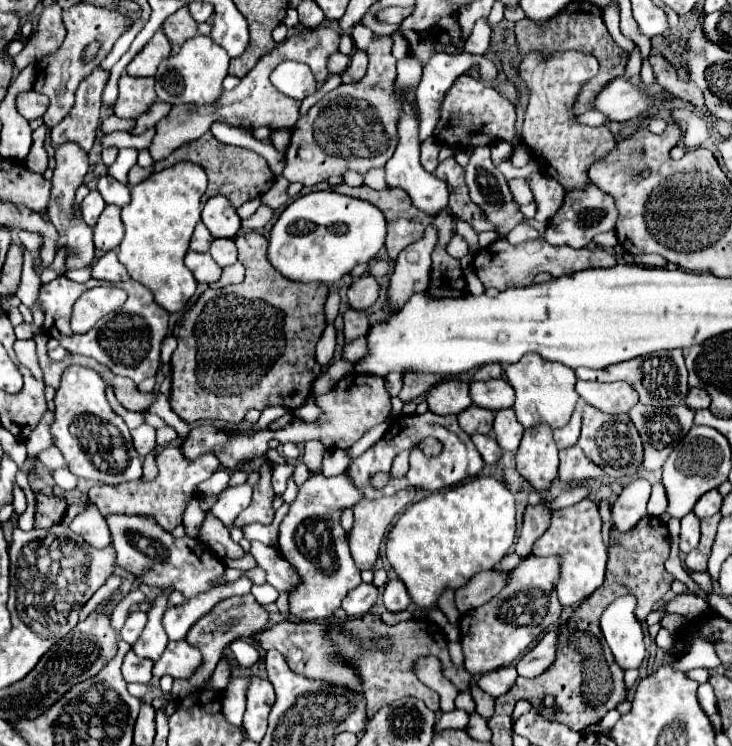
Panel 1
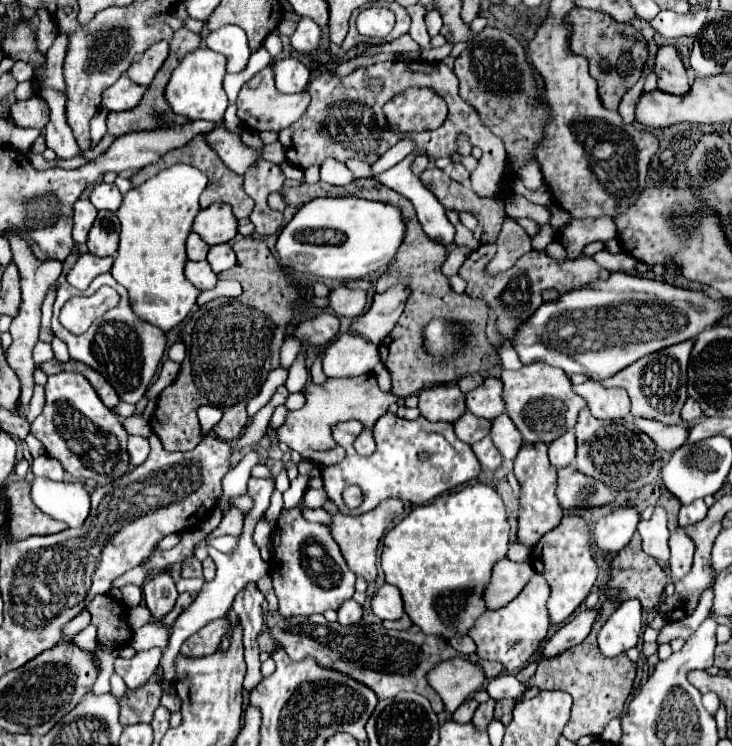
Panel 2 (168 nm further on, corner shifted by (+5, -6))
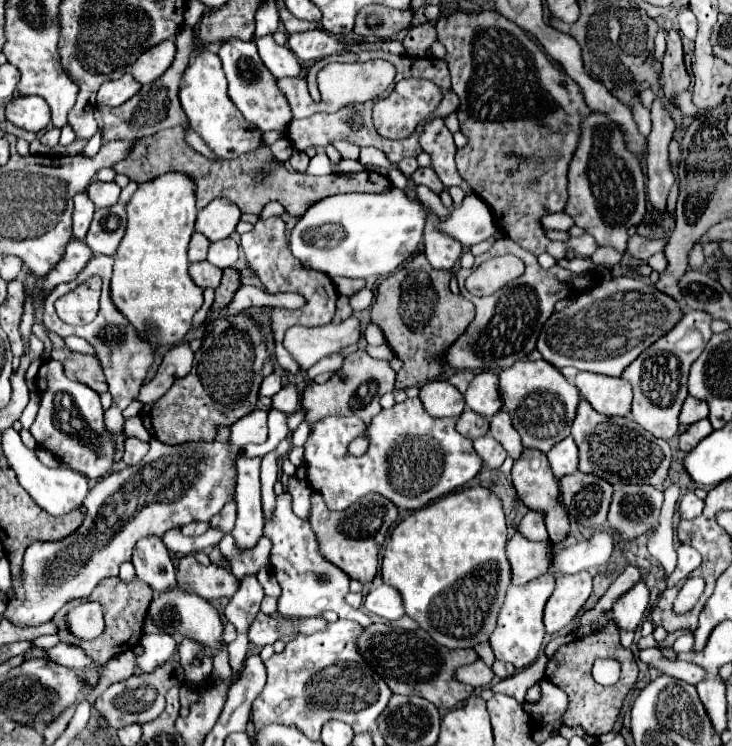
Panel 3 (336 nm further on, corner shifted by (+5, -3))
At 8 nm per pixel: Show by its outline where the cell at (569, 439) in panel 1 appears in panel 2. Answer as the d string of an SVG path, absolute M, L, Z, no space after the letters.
M568 430L554 444L548 444L548 456L550 456L550 462L556 468L564 468L564 466L574 464L574 458L576 458L576 436L574 436L574 430Z

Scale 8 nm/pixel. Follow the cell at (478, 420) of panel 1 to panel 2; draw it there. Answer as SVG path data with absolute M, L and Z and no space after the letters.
M466 412L462 418L458 418L454 422L454 432L456 436L466 442L466 444L472 444L472 442L478 442L480 438L488 436L490 432L490 420L484 420L484 418L478 418L474 416L472 412Z

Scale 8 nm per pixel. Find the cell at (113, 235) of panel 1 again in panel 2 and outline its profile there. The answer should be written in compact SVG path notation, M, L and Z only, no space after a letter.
M100 210L94 226L88 234L88 250L94 256L112 256L118 250L118 234L120 234L120 220L116 212Z

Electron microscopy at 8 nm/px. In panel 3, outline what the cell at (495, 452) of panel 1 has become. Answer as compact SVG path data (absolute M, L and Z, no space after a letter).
M484 435L484 437L476 439L474 449L490 469L498 469L508 455L504 451L504 447L498 441L494 441L494 437L490 437L490 435Z

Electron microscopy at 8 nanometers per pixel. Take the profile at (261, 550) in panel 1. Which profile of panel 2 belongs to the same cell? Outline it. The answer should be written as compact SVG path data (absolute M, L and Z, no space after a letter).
M260 520L260 522L256 524L256 530L254 530L252 538L254 538L254 544L256 544L256 546L266 546L268 540L272 538L272 526L270 526L268 522Z

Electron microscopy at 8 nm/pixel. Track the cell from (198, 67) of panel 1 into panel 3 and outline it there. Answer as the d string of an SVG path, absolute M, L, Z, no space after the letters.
M202 49L192 57L182 77L180 103L188 117L190 127L204 139L204 143L214 151L218 159L236 159L244 153L256 151L262 145L262 131L258 129L258 125L248 123L230 101L228 81L222 71L220 57L216 53Z

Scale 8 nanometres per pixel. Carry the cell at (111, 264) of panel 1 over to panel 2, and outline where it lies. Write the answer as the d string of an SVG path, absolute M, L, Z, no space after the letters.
M82 254L76 260L76 264L72 266L72 270L68 272L68 282L72 286L76 286L78 290L86 290L96 276L110 272L112 262L114 262L112 256L98 258L98 256L92 256L92 254Z

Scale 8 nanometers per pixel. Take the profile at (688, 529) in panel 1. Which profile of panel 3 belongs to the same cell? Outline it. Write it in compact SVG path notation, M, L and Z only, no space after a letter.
M680 545L678 547L678 567L674 569L674 573L668 577L668 587L678 585L682 579L686 579L696 567L700 567L702 557L700 553L690 547L690 545Z

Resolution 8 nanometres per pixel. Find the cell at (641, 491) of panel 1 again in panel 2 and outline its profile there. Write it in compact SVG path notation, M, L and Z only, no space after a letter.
M620 506L594 526L594 542L598 552L620 552L636 532L640 512L636 506Z

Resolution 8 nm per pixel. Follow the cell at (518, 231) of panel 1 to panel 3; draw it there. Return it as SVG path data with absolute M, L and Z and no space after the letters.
M504 255L504 257L494 257L490 261L484 261L478 269L472 271L472 275L466 279L466 289L476 295L492 295L494 291L502 289L506 283L518 279L522 275L524 263L518 257Z

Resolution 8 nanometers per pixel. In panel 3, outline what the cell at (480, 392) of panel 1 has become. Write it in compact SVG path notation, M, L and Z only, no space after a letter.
M482 371L478 373L468 391L464 393L466 405L468 409L484 415L484 417L492 417L502 409L502 399L498 393L498 375L492 371Z

